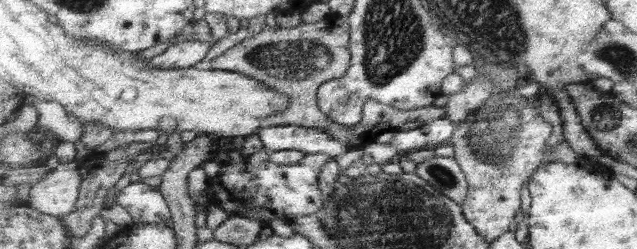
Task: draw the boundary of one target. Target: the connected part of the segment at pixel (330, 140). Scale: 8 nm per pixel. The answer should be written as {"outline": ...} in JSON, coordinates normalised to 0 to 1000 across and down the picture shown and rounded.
{"outline":[[[414,506],[405,526],[407,554],[422,610],[444,602],[466,602],[479,622],[505,614],[516,631],[542,618],[557,602],[545,590],[538,570],[526,562],[516,534],[499,514],[477,506]]]}

